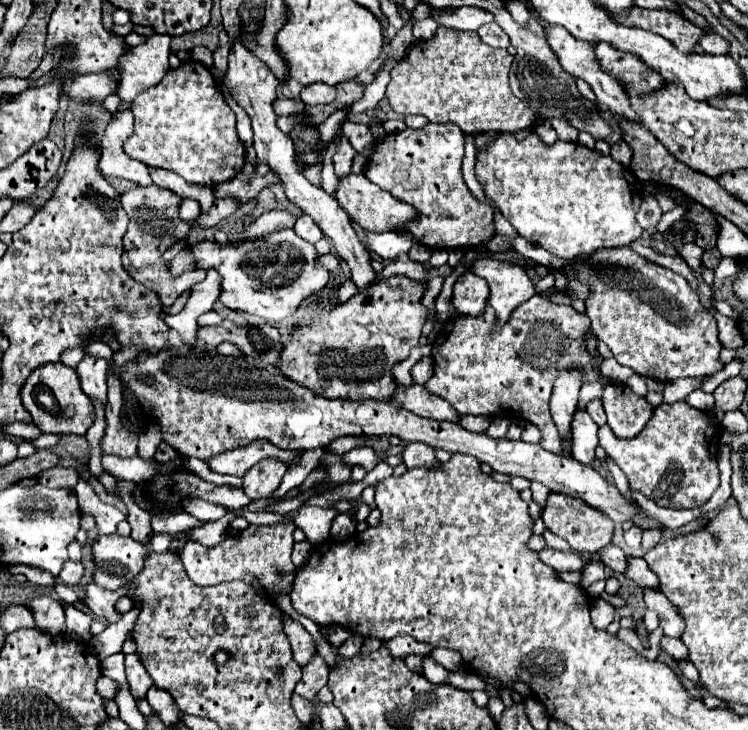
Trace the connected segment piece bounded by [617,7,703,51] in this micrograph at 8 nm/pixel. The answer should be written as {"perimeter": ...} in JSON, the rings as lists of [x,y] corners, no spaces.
{"perimeter":[[[633,7],[631,13],[617,13],[617,19],[623,19],[623,17],[633,25],[639,25],[663,35],[665,39],[681,47],[681,51],[693,51],[699,35],[703,33],[699,27],[695,27],[693,23],[689,23],[687,19],[671,11],[649,11],[649,9]]]}

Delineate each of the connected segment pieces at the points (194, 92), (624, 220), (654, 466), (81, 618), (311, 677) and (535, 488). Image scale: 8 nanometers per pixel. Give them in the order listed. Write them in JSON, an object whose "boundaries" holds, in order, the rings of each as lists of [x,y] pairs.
{"boundaries":[[[[195,59],[169,69],[161,83],[139,93],[131,105],[135,131],[123,143],[125,153],[149,167],[181,175],[187,183],[215,187],[229,181],[245,165],[245,145],[239,141],[236,116],[227,105],[211,71]]],[[[499,133],[493,147],[477,159],[475,173],[487,197],[501,209],[503,217],[517,229],[517,233],[557,257],[571,259],[581,253],[593,253],[601,247],[623,247],[637,241],[643,231],[635,221],[643,201],[641,181],[609,155],[601,155],[579,143],[557,141],[553,147],[545,147],[535,133],[521,143],[509,133]]],[[[677,401],[673,405],[661,403],[657,407],[657,415],[649,421],[649,427],[637,435],[637,439],[617,439],[607,425],[599,427],[599,445],[615,459],[621,471],[627,475],[627,481],[633,489],[641,491],[649,499],[653,499],[661,507],[671,509],[693,509],[701,507],[709,501],[709,497],[719,487],[719,469],[717,469],[717,447],[721,439],[721,429],[709,421],[705,411],[689,407],[685,401]]],[[[63,605],[63,609],[65,609],[65,617],[67,617],[67,635],[73,635],[75,639],[87,641],[89,625],[91,625],[93,617],[73,605]]],[[[315,655],[313,663],[303,667],[303,677],[297,683],[295,693],[313,703],[317,693],[319,693],[319,689],[327,685],[327,679],[329,679],[329,667],[325,665],[325,661],[319,655]]],[[[535,481],[535,483],[531,483],[531,487],[529,487],[529,489],[531,489],[531,493],[533,493],[533,501],[535,501],[537,505],[541,505],[541,507],[543,507],[543,505],[545,505],[545,499],[547,499],[547,493],[549,493],[549,489],[547,489],[545,485],[537,483],[537,481]]]]}

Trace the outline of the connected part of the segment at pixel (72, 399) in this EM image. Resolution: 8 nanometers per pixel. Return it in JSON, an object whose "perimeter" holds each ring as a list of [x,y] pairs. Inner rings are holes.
{"perimeter":[[[47,363],[29,375],[25,387],[21,389],[23,407],[29,411],[33,423],[41,429],[41,433],[63,433],[63,435],[85,435],[87,429],[95,421],[95,411],[89,397],[81,391],[77,371],[63,363]],[[73,405],[75,413],[67,419],[65,407]]]}

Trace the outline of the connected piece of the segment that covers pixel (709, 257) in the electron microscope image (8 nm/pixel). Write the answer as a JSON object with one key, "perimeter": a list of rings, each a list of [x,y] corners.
{"perimeter":[[[714,247],[713,249],[709,250],[708,252],[705,251],[703,253],[701,262],[708,268],[713,270],[718,263],[720,262],[722,256],[718,249]]]}

